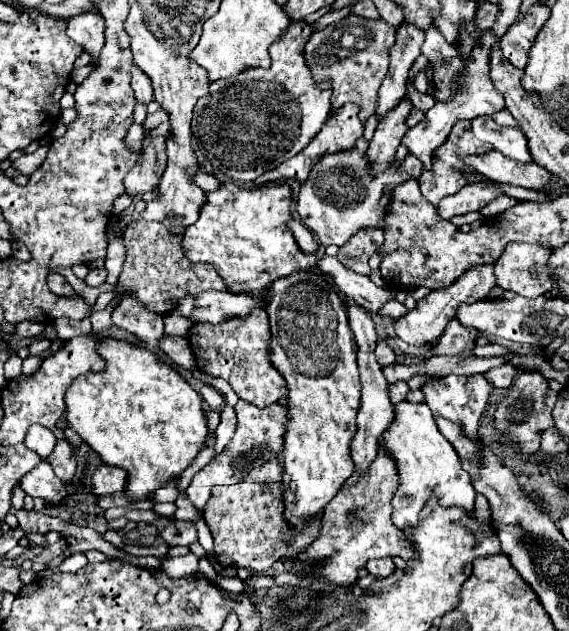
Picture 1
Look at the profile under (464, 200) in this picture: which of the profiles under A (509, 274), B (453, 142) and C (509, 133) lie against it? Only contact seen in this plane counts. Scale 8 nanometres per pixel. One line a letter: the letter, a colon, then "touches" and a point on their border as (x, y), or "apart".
A: apart
B: touches (453, 193)
C: apart

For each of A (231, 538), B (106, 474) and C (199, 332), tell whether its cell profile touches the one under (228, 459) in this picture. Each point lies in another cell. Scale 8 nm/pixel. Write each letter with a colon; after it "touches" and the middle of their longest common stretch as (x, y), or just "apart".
A: touches (239, 482)
B: apart
C: touches (257, 406)

